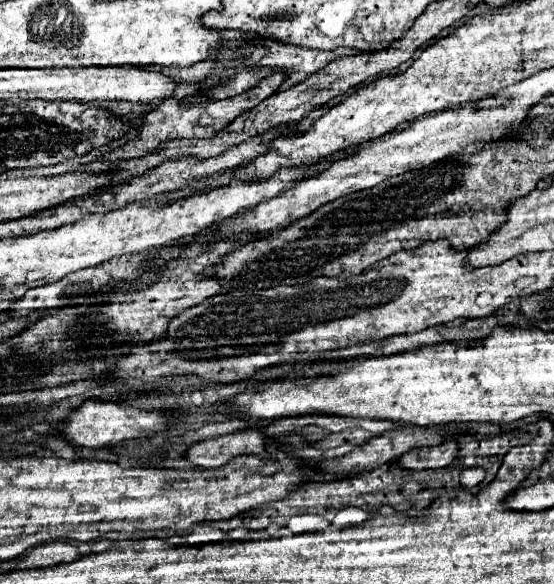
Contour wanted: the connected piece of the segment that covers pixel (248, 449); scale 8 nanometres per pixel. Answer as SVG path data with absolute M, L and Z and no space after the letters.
M247 429L233 435L223 435L191 445L185 459L197 467L217 469L229 463L235 455L261 455L269 457L265 451L265 435L257 429Z

